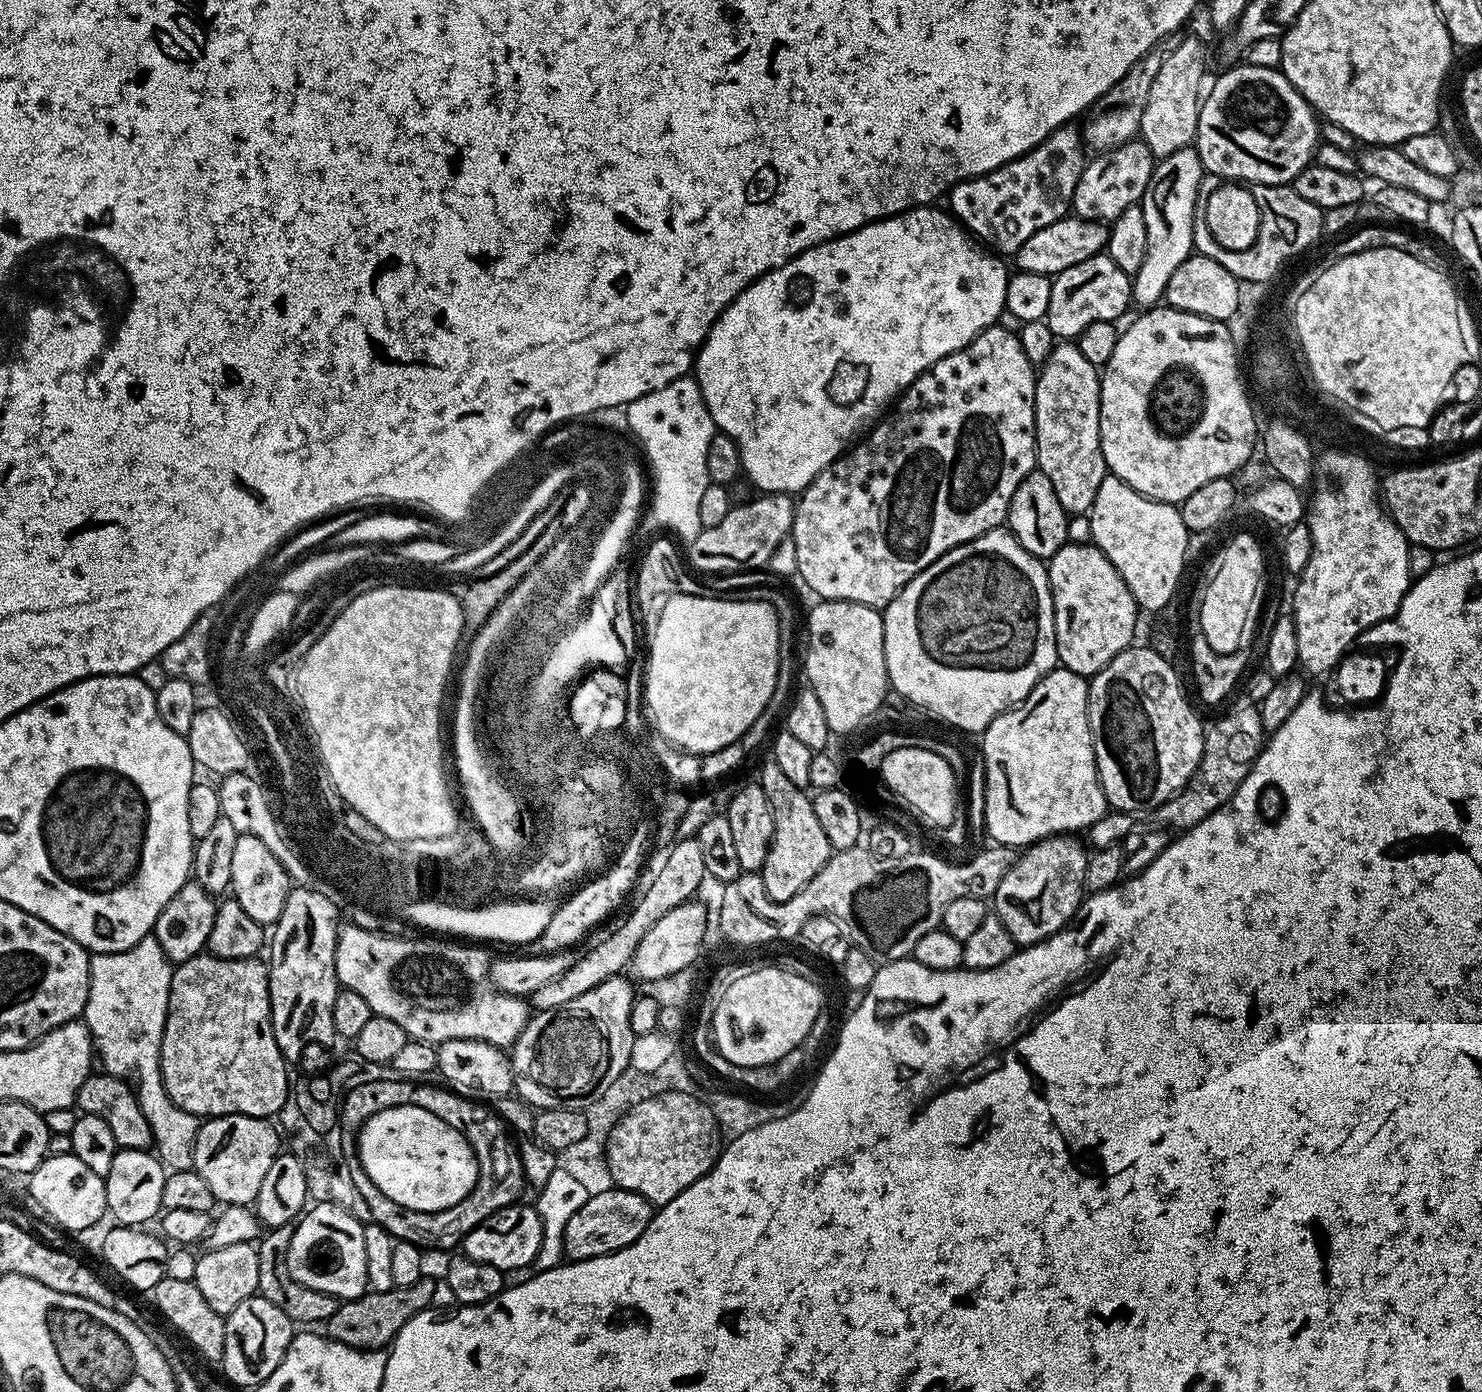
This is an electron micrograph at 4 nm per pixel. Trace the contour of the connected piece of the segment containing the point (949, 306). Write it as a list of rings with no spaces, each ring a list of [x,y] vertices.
[[[917,206],[909,208],[907,212],[899,212],[897,216],[885,216],[876,220],[872,224],[864,224],[861,228],[856,228],[853,232],[848,232],[845,236],[836,236],[833,240],[824,240],[813,248],[807,248],[805,252],[799,252],[792,260],[787,260],[781,268],[770,270],[765,276],[757,278],[753,284],[746,286],[736,299],[730,301],[722,310],[722,314],[714,322],[714,326],[708,332],[708,337],[704,340],[704,345],[696,353],[694,361],[694,379],[702,390],[702,398],[706,402],[706,410],[710,414],[712,423],[716,425],[721,433],[724,433],[733,440],[740,452],[740,466],[743,475],[748,475],[754,483],[760,487],[759,491],[764,494],[799,494],[808,487],[808,483],[826,466],[830,466],[840,455],[855,441],[863,437],[889,411],[890,405],[903,393],[905,388],[913,384],[921,374],[928,371],[928,367],[942,358],[946,358],[951,352],[962,350],[976,336],[980,335],[985,328],[991,328],[997,323],[996,320],[1001,315],[1005,315],[1006,309],[1006,286],[1010,275],[1009,269],[1004,269],[1004,264],[999,255],[985,250],[949,213],[938,210],[933,206]]]

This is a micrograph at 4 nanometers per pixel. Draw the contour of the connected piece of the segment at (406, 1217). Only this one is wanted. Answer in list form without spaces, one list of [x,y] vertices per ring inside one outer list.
[[[349,1159],[348,1168],[350,1169],[350,1178],[354,1178],[354,1186],[358,1186],[358,1194],[362,1194],[362,1198],[366,1198],[366,1206],[372,1211],[372,1220],[383,1226],[395,1241],[414,1242],[414,1246],[418,1246],[422,1250],[429,1250],[428,1248],[452,1248],[455,1244],[457,1247],[474,1227],[472,1223],[472,1207],[464,1200],[446,1210],[438,1210],[437,1212],[410,1210],[409,1208],[398,1206],[398,1202],[386,1198],[378,1190],[378,1186],[374,1186],[374,1182],[370,1182],[370,1178],[365,1174],[364,1167],[360,1164],[359,1159]]]

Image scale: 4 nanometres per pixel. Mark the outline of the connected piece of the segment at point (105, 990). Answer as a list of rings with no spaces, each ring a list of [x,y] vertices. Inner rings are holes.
[[[153,935],[144,936],[135,946],[126,952],[95,953],[89,959],[87,1004],[84,1007],[83,1020],[91,1031],[93,1047],[104,1066],[107,1075],[121,1078],[129,1077],[129,1072],[136,1071],[140,1083],[136,1082],[134,1091],[139,1108],[146,1118],[152,1132],[153,1145],[160,1161],[171,1171],[191,1171],[193,1169],[193,1142],[201,1119],[182,1110],[169,1097],[161,1078],[161,1044],[168,1017],[169,986],[172,981],[173,965]]]

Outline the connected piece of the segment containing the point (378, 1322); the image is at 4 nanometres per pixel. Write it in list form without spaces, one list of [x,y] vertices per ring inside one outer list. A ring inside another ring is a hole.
[[[431,1275],[421,1276],[414,1286],[405,1288],[391,1288],[385,1292],[371,1290],[364,1295],[346,1300],[341,1303],[338,1310],[334,1310],[334,1318],[330,1318],[326,1325],[326,1332],[331,1339],[339,1344],[361,1350],[384,1350],[391,1345],[396,1336],[414,1318],[414,1314],[429,1311],[433,1307],[432,1299],[436,1296],[436,1284]]]

